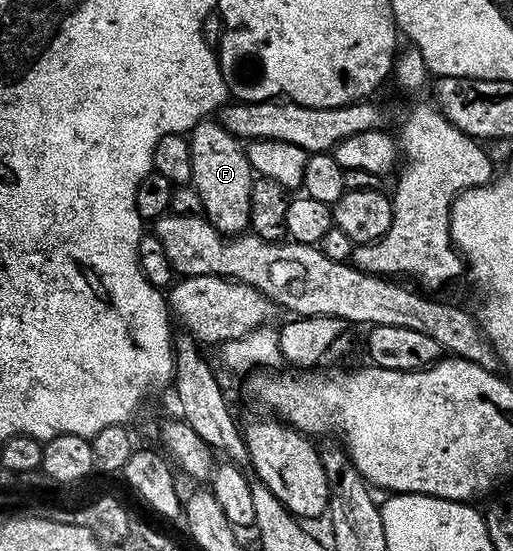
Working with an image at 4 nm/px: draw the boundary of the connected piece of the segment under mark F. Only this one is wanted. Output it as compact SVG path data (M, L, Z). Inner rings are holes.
M221 122L201 123L193 128L189 136L190 160L194 170L192 183L198 186L201 210L224 237L245 236L251 230L250 203L253 201L256 173L250 168L250 159L242 148L245 146Z

